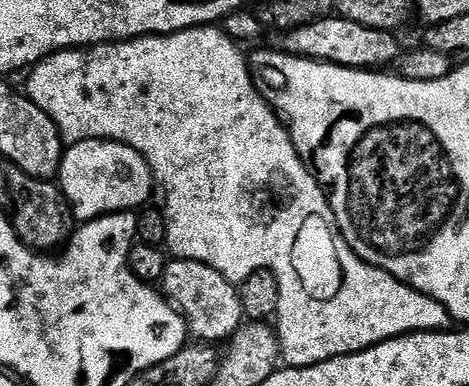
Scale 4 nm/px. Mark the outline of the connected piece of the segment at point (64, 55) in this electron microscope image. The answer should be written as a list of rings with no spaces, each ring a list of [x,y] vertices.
[[[196,26],[190,30],[180,30],[174,34],[158,34],[144,38],[133,38],[130,42],[107,42],[103,46],[74,48],[61,50],[51,54],[28,71],[29,79],[23,85],[24,93],[47,116],[51,118],[62,139],[72,144],[84,138],[105,138],[109,142],[122,142],[135,152],[139,152],[147,160],[153,173],[154,183],[165,193],[163,211],[166,220],[167,250],[174,259],[186,258],[207,264],[215,268],[215,272],[223,272],[227,280],[240,284],[251,272],[269,270],[279,280],[279,308],[275,315],[275,329],[281,344],[280,361],[289,368],[307,368],[320,362],[326,362],[339,356],[357,354],[361,350],[371,348],[388,338],[398,338],[404,334],[424,334],[426,332],[445,332],[450,329],[451,319],[447,308],[435,300],[431,300],[423,292],[403,284],[395,276],[391,276],[383,268],[364,262],[347,244],[341,235],[337,217],[329,207],[328,193],[317,181],[316,174],[299,156],[295,144],[291,140],[284,122],[270,108],[249,75],[249,64],[246,55],[241,55],[242,47],[227,37],[224,29],[212,26]]]

